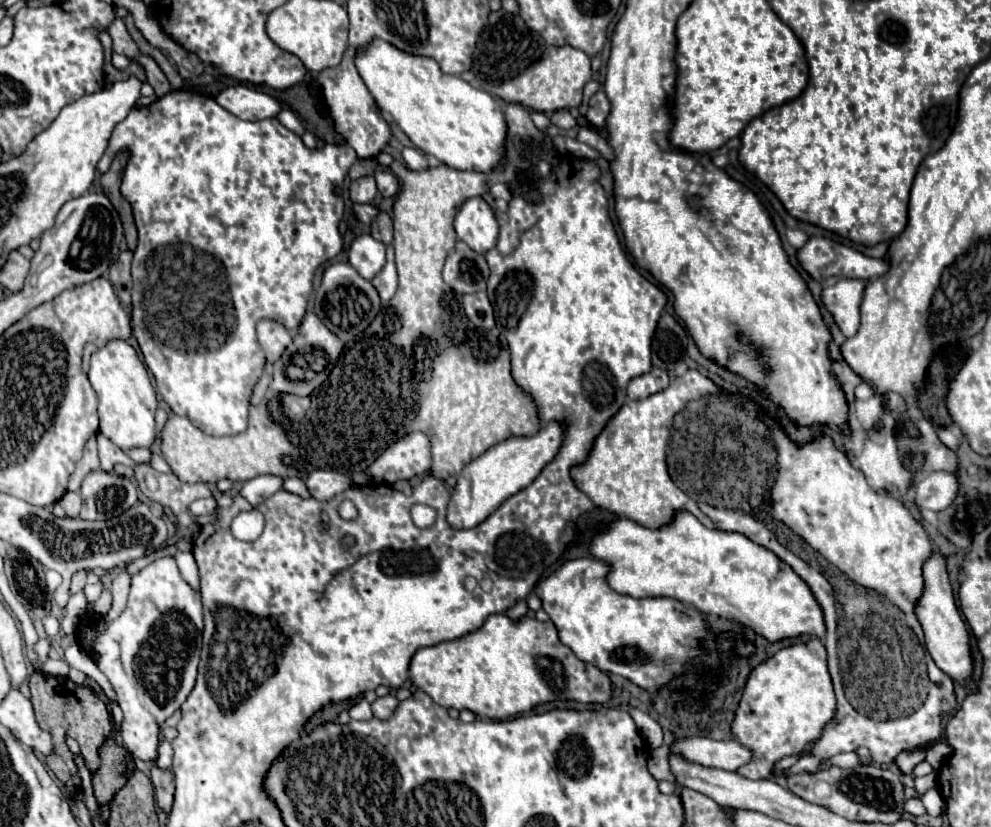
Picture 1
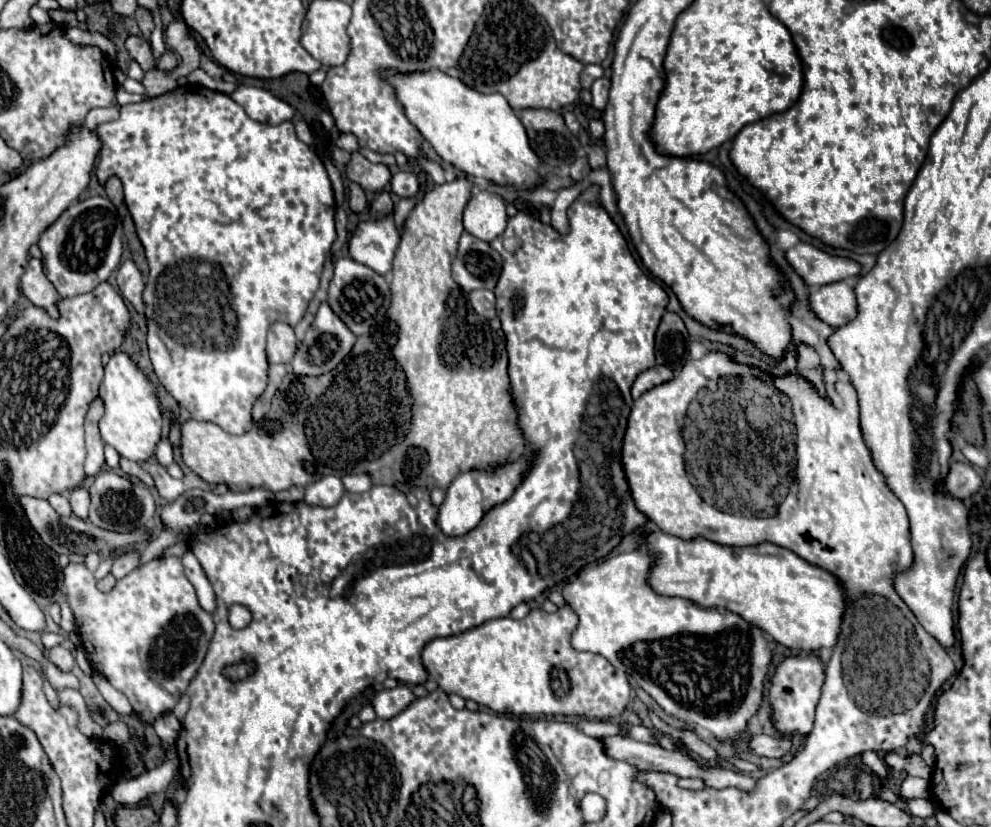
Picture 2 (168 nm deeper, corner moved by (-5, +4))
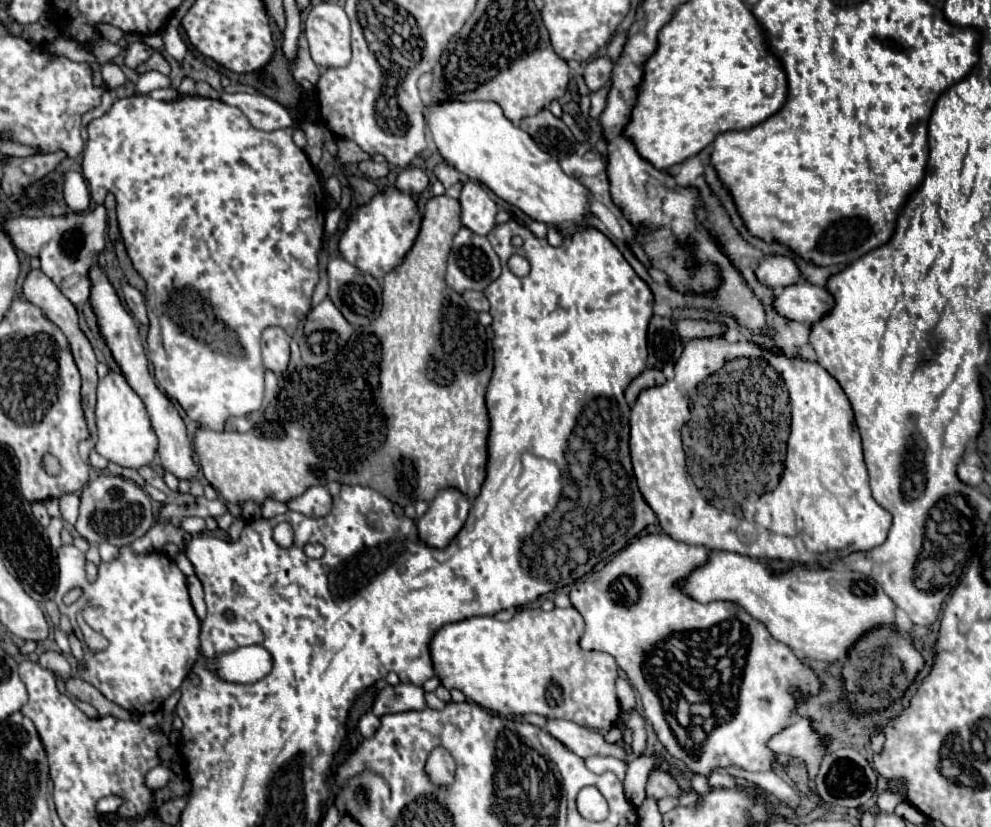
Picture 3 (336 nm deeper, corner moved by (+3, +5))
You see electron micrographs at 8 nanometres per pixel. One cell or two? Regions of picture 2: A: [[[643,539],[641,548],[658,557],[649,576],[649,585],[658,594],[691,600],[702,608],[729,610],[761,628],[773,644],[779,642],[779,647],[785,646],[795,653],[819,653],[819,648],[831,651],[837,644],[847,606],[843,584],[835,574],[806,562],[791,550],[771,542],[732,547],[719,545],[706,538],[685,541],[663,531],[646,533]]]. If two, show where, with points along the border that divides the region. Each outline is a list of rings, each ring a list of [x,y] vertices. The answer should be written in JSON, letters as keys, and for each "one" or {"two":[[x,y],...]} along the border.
{"A":"one"}

